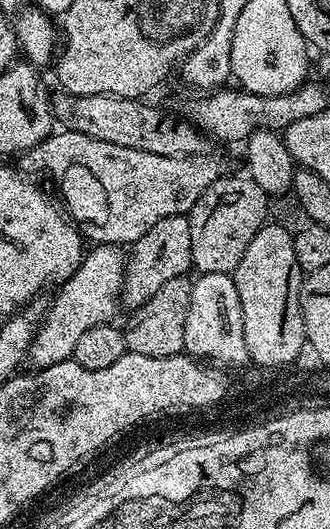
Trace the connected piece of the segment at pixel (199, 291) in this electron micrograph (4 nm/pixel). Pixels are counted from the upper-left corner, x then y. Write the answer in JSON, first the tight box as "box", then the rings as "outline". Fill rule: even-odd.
{"box":[184,273,247,369],"outline":[[[229,273],[197,274],[190,289],[190,309],[186,309],[184,351],[197,361],[224,364],[240,369],[247,364],[243,342],[242,301],[238,301],[236,280]]]}

